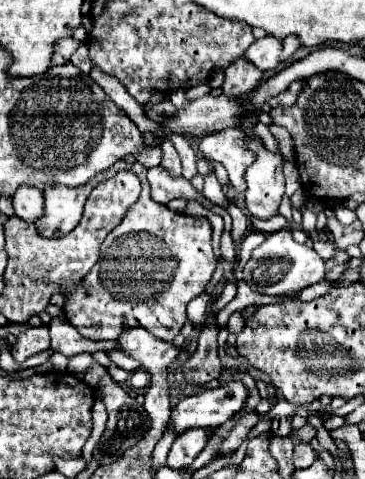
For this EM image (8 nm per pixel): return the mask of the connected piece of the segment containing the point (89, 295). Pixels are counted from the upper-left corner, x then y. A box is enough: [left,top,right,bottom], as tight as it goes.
[35,161,217,341]

